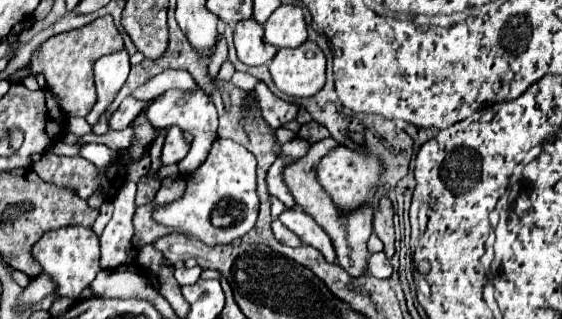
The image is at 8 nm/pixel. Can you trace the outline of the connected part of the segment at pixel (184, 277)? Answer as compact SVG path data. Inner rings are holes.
M197 265L197 267L193 267L193 269L175 269L175 279L181 283L181 285L191 285L191 283L195 283L197 279L199 279L199 275L201 275L201 267Z

